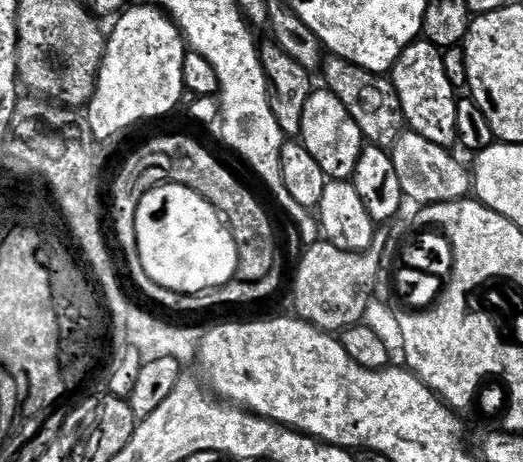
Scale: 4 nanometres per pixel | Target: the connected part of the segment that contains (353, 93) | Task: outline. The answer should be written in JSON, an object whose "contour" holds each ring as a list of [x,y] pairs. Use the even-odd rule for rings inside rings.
{"contour":[[[332,55],[324,58],[319,73],[320,76],[325,76],[324,88],[330,89],[339,99],[339,103],[343,103],[347,111],[351,111],[351,119],[355,119],[362,138],[368,144],[392,150],[393,144],[407,129],[399,95],[395,91],[392,80],[388,76],[372,73],[347,59]]]}

